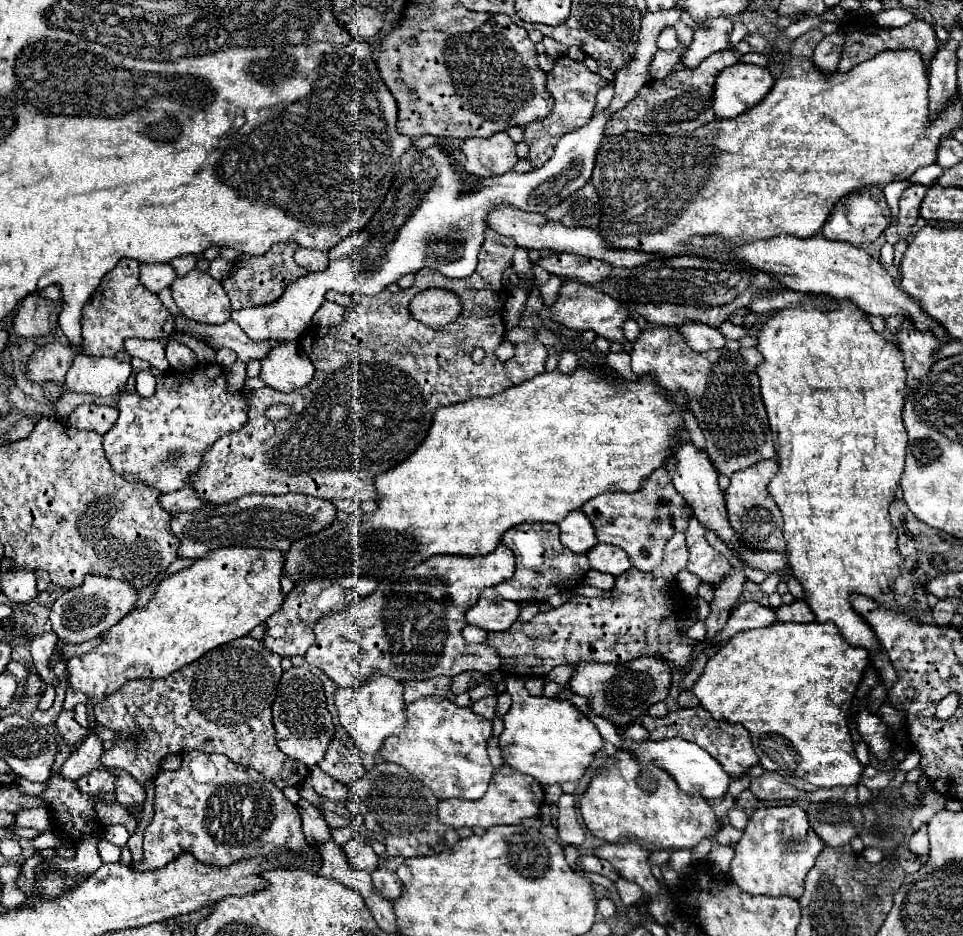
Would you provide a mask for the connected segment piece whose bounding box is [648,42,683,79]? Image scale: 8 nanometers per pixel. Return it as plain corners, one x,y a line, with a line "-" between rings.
679,42
679,46
672,51
672,53
656,53
650,67
648,67
648,75
650,79
664,79
674,67
676,63
680,63
680,53
683,52
682,43

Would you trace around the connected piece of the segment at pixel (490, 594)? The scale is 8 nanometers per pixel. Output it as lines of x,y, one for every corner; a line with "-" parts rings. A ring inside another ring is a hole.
486,589
482,599
466,613
466,621
468,625
480,627
484,631
506,631
518,619
518,615
520,603
500,597
494,589

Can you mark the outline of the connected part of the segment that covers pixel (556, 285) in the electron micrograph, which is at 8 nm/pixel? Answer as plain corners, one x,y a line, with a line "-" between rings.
553,275
553,278
549,278
548,282
540,288
540,294
546,306
554,304
561,284
561,279
558,276

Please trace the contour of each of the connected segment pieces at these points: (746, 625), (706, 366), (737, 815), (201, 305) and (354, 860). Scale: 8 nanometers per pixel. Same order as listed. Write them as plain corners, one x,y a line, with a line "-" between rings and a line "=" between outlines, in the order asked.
742,603
742,605
734,607
728,623
708,644
710,646
721,645
724,637
730,639
732,635
736,635
740,631
746,631
752,627
768,627
768,625
774,625
776,621
778,619
776,619
774,609
764,607
760,603
=
650,327
632,343
630,357
636,375
652,373
664,389
684,389
688,397
700,397
700,401
690,399
690,411
708,439
708,457
718,473
732,475
762,459
776,457
758,377
754,373
754,365
760,363
758,349
740,347
738,351
712,349
698,353
688,349
686,341
672,327
=
730,809
728,811
728,819
730,819
730,825
736,827
736,829
744,829
746,827
746,821
748,821
748,815
740,809
=
190,271
172,283
172,297
186,319
220,325
230,319
230,299
220,281
204,271
=
362,837
350,839
344,845
344,851
346,851
346,857
348,857
348,861
350,861
350,865
354,869
360,869
360,871
368,871
370,873
378,865
378,855
372,851
372,847

